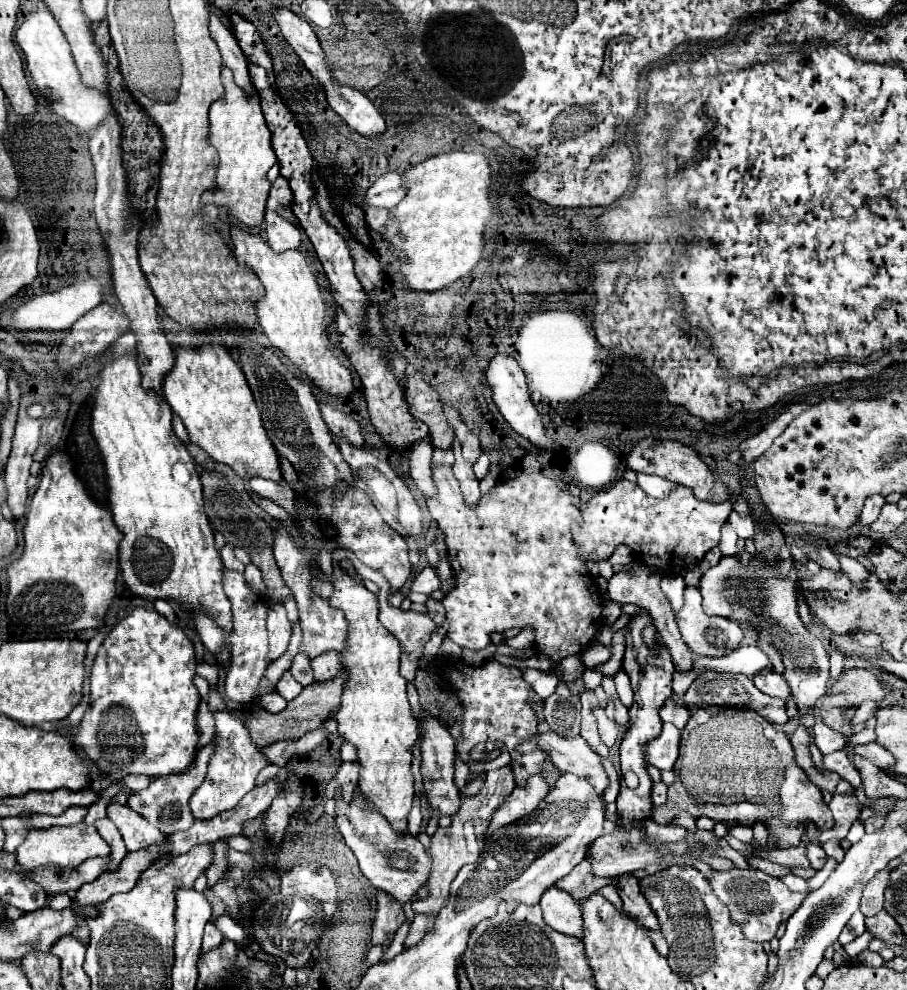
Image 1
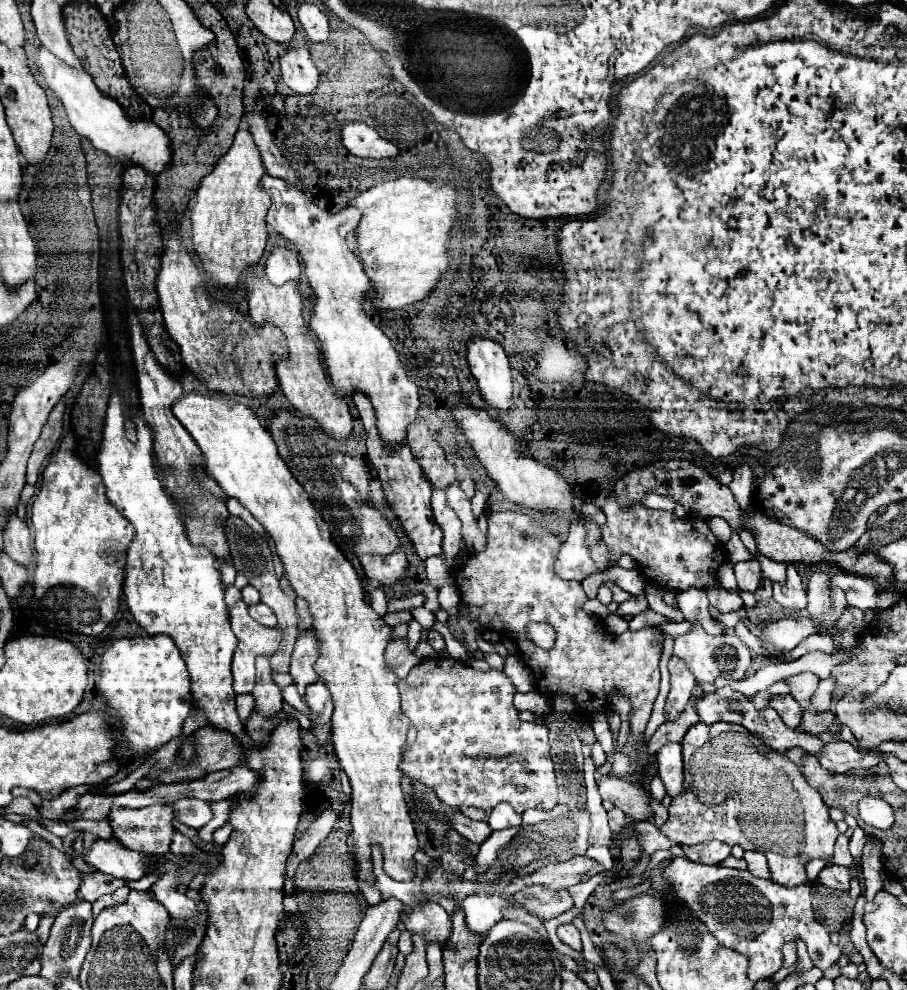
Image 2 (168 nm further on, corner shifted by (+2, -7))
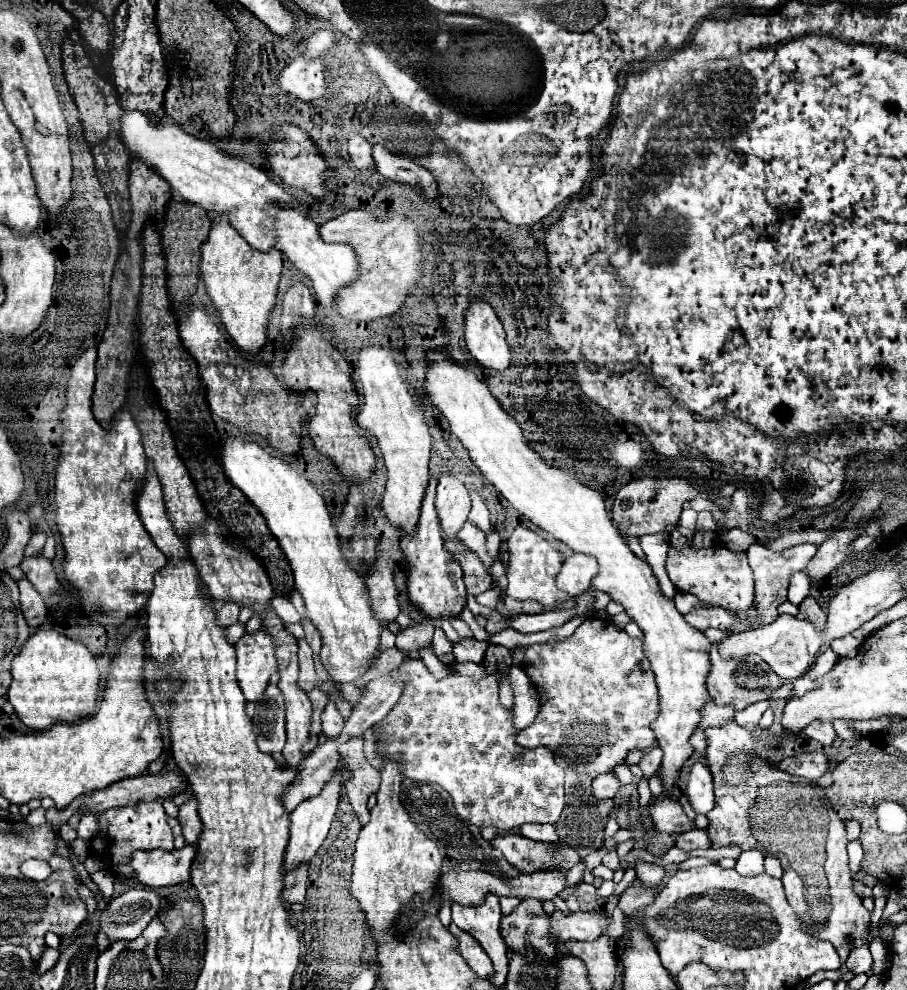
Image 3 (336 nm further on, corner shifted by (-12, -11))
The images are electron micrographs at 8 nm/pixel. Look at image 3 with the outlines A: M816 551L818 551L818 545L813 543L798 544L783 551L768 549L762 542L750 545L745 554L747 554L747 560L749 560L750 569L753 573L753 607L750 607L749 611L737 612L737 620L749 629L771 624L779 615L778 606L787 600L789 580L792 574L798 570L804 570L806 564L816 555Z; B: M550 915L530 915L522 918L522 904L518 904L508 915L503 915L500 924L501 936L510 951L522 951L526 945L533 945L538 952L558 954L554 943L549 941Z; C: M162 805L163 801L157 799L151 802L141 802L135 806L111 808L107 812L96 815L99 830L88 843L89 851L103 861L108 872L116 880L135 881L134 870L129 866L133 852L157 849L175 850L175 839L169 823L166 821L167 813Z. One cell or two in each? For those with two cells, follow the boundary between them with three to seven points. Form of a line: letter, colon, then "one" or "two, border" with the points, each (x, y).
A: one
B: one
C: one

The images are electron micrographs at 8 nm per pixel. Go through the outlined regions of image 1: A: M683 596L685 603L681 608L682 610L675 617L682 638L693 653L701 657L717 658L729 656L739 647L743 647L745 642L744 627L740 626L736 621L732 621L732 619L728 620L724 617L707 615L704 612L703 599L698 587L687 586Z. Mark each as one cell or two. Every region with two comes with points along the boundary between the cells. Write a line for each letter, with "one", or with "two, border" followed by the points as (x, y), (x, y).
A: one

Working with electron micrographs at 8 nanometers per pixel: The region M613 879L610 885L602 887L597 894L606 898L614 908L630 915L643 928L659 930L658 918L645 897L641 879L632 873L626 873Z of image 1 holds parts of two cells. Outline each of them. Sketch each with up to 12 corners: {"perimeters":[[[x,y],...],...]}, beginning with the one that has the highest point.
{"perimeters":[[[632,873],[613,879],[624,913],[643,928],[659,930],[641,879]],[[605,885],[597,894],[602,895],[618,910],[623,901],[614,885]]]}

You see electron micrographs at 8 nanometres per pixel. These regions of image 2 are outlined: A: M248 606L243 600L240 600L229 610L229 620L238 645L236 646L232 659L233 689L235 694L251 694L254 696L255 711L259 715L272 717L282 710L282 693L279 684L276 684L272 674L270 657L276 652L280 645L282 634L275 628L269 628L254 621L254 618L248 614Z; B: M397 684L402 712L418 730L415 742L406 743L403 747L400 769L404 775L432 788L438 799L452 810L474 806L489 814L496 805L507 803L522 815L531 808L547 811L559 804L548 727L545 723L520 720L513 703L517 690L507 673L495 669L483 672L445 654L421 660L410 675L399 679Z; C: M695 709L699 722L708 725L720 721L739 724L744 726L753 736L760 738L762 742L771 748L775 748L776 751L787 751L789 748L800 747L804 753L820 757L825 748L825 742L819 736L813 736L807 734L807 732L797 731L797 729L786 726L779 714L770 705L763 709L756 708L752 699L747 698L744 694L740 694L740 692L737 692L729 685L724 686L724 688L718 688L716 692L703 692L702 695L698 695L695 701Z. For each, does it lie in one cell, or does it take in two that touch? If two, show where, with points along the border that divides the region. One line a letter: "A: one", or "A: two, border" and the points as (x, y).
A: two, border (269, 657), (262, 654), (255, 661), (255, 684), (251, 689), (251, 693)
B: one
C: one

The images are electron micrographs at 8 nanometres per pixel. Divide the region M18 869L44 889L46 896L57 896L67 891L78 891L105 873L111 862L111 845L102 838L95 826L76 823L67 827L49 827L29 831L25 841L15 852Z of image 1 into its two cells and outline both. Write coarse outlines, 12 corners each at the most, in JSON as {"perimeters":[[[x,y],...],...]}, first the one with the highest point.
{"perimeters":[[[95,826],[29,831],[17,866],[78,867],[106,858],[111,845]],[[111,857],[78,867],[40,866],[25,872],[46,896],[78,891],[105,873]]]}

